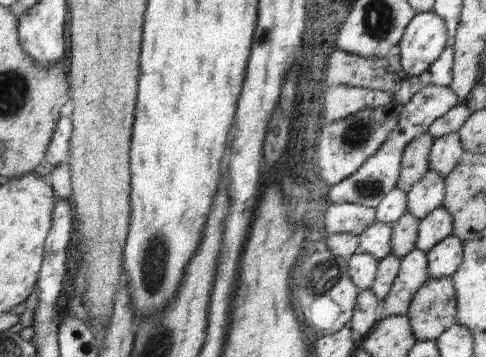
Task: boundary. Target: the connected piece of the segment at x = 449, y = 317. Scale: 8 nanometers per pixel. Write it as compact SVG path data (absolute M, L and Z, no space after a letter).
M429 278L415 294L406 316L416 341L439 339L445 330L458 323L452 278Z

